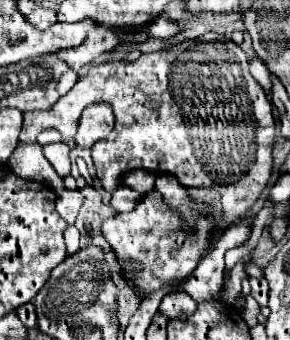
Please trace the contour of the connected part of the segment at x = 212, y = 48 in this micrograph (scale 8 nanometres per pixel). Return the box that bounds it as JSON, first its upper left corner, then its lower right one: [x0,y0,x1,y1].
[20,42,274,222]

